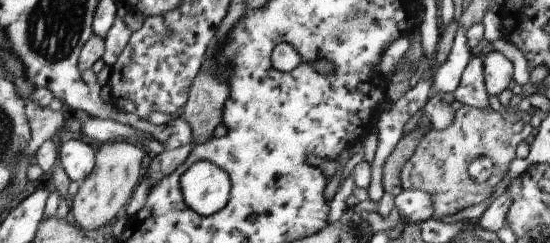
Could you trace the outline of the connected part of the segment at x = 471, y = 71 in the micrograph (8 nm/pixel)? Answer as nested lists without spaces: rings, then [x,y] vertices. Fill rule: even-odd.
[[[476,52],[465,66],[459,88],[454,92],[455,100],[463,105],[477,108],[489,106],[489,93],[486,87],[483,57]]]

